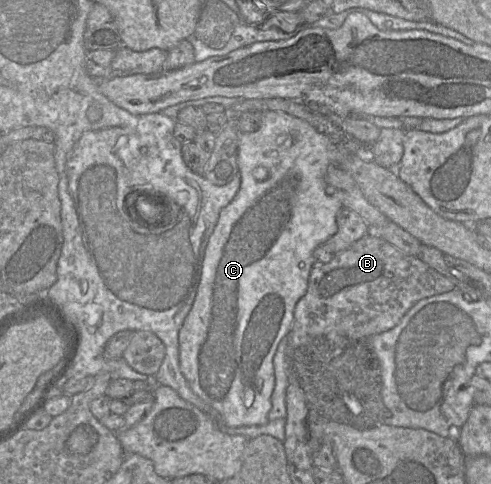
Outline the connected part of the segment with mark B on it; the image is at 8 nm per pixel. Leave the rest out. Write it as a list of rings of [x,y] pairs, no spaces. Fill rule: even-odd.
[[[369,233],[326,263],[313,265],[305,295],[296,303],[289,331],[292,351],[324,334],[370,338],[395,327],[418,301],[455,289],[447,277],[417,256],[407,255],[376,233]]]

